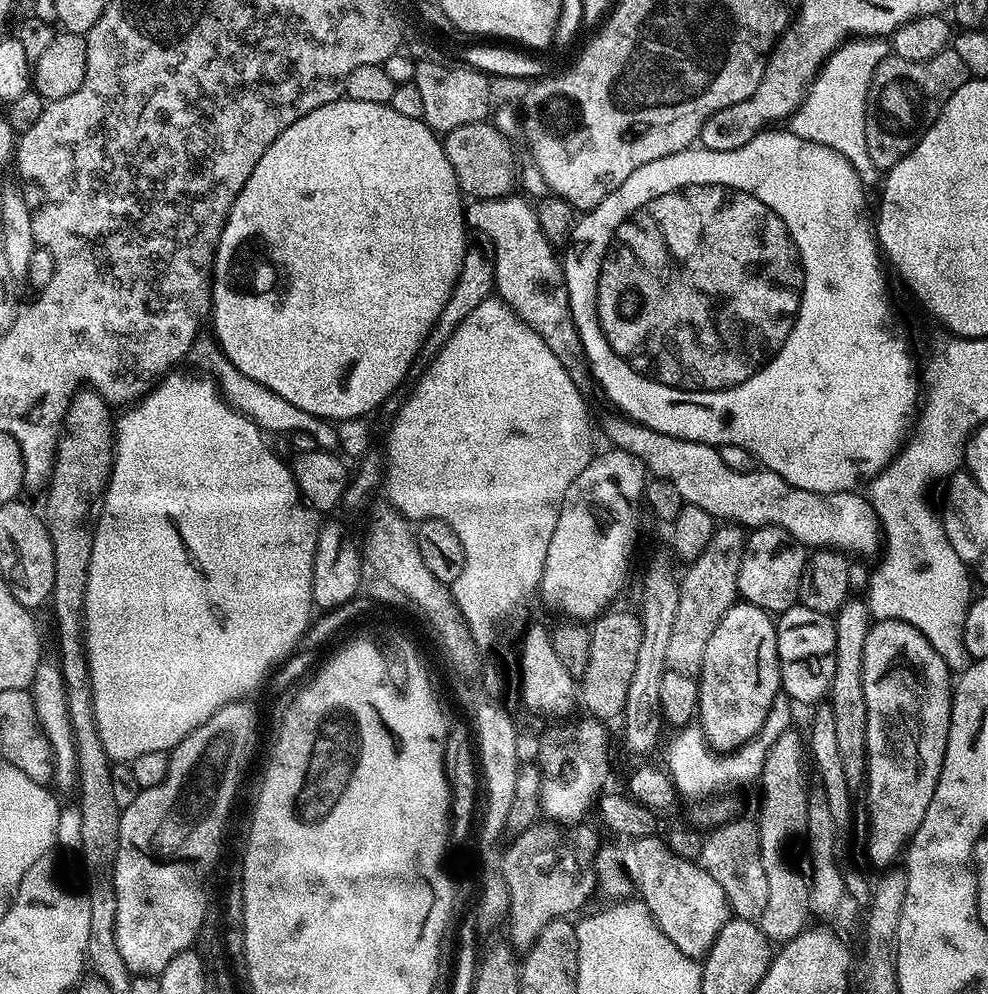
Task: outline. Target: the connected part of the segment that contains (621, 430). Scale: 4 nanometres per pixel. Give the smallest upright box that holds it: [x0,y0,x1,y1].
[604,414,881,558]

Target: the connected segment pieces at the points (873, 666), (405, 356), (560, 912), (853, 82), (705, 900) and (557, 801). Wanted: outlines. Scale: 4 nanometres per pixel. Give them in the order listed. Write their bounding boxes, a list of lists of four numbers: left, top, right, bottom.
[[861,620,953,864],[210,98,470,422],[502,822,600,949],[790,38,890,186],[622,835,730,958],[540,718,608,826]]

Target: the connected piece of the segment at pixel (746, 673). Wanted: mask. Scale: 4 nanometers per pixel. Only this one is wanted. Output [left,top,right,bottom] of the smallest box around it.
[698,602,781,754]

